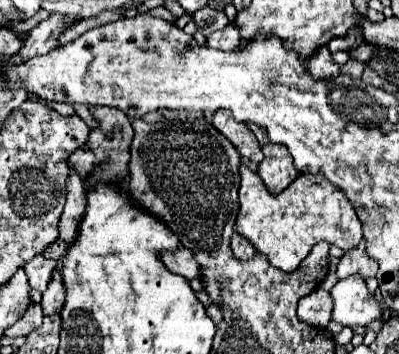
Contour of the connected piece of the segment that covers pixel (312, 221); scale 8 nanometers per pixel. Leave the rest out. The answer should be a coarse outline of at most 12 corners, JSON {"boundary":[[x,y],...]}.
{"boundary":[[239,168],[237,234],[293,272],[317,242],[359,246],[361,220],[321,174],[273,196]]}

